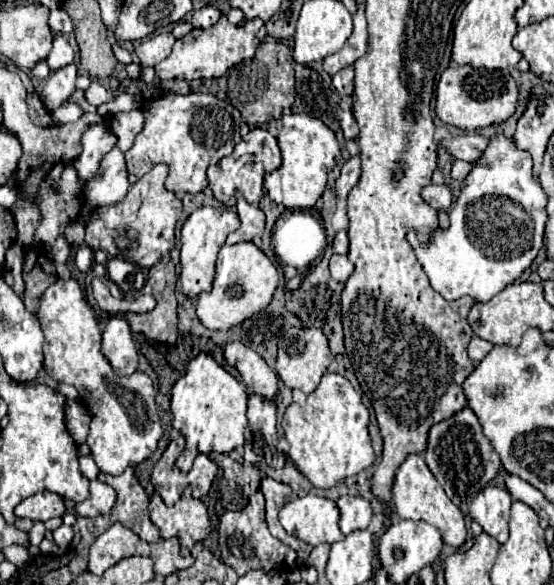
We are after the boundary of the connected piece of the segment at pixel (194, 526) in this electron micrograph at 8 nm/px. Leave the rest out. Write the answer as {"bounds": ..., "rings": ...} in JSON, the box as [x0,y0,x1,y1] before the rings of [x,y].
{"bounds":[150,487,209,549],"rings":[[[190,487],[184,489],[181,499],[172,507],[164,505],[160,495],[150,499],[150,519],[160,529],[163,539],[177,537],[182,548],[191,549],[209,533],[209,514],[204,503],[192,496]]]}

